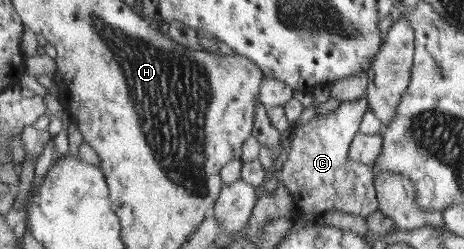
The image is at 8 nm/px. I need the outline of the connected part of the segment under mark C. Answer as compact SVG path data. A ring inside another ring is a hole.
M363 97L342 102L329 114L294 127L285 159L279 166L279 176L289 187L296 208L313 213L317 218L327 211L342 211L367 219L379 210L373 166L351 159L351 144L360 131L364 115L370 110L369 97Z

